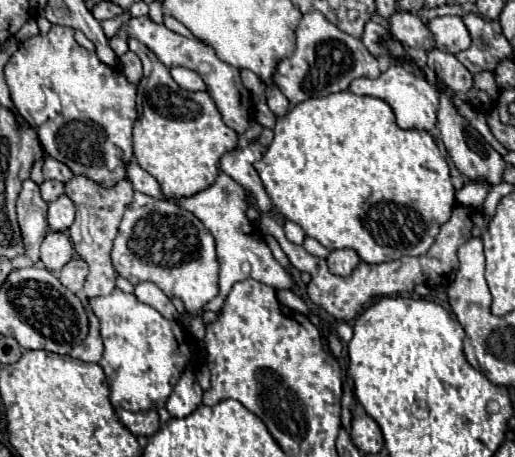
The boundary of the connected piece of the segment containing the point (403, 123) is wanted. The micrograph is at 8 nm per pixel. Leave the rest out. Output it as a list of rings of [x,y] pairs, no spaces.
[[[402,65],[388,67],[380,77],[376,79],[354,79],[348,87],[354,95],[370,95],[384,99],[396,115],[396,121],[402,129],[426,129],[430,131],[436,125],[436,111],[438,111],[438,91],[422,77],[416,77],[410,69]]]

